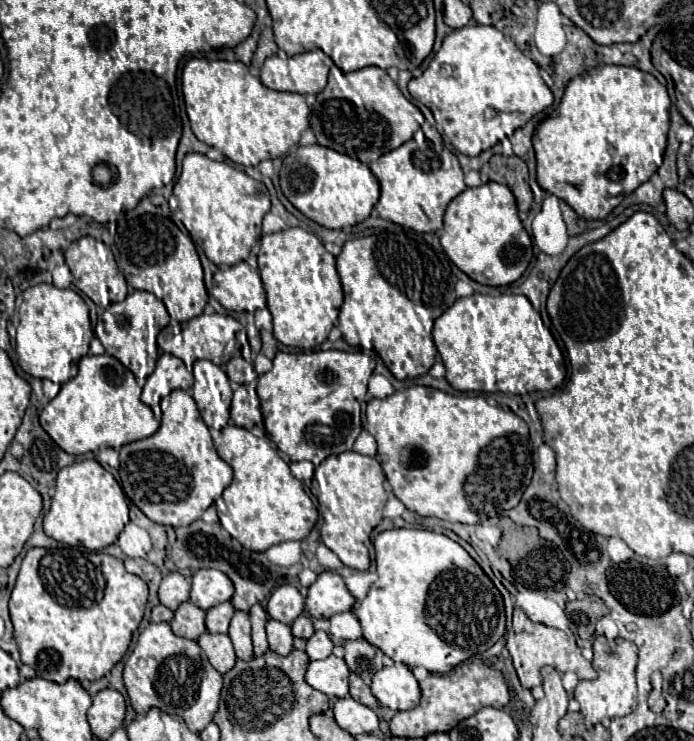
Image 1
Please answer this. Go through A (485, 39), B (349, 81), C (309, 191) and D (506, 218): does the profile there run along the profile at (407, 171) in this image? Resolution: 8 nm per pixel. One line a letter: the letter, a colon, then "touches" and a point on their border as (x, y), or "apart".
A: touches (450, 147)
B: touches (391, 150)
C: touches (379, 186)
D: touches (447, 207)

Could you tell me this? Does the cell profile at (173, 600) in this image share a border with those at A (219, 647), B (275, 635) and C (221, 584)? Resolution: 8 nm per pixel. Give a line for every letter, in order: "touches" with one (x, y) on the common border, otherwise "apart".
A: apart
B: apart
C: touches (190, 588)

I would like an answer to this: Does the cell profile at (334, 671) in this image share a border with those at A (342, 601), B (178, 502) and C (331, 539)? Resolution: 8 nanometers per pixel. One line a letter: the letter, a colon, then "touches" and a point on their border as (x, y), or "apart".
A: apart
B: apart
C: apart

